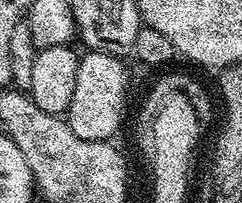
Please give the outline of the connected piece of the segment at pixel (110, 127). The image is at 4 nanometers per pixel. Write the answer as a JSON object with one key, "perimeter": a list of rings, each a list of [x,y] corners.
{"perimeter":[[[87,51],[85,55],[78,61],[76,86],[64,119],[72,134],[80,138],[109,141],[117,134],[126,112],[126,68],[119,57],[107,52]]]}

